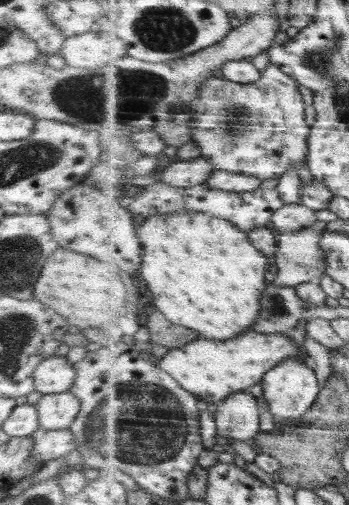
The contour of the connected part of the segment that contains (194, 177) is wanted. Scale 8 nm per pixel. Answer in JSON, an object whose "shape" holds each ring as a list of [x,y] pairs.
{"shape":[[[208,157],[180,160],[161,170],[160,182],[178,187],[194,187],[208,182],[215,171],[215,165]]]}

